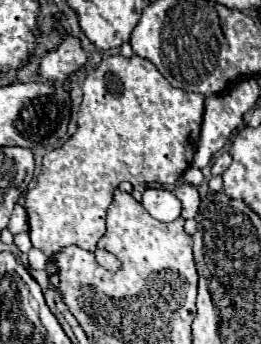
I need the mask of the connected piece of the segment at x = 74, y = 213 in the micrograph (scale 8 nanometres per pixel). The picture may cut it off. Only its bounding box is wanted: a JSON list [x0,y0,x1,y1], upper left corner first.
[24,56,204,274]

